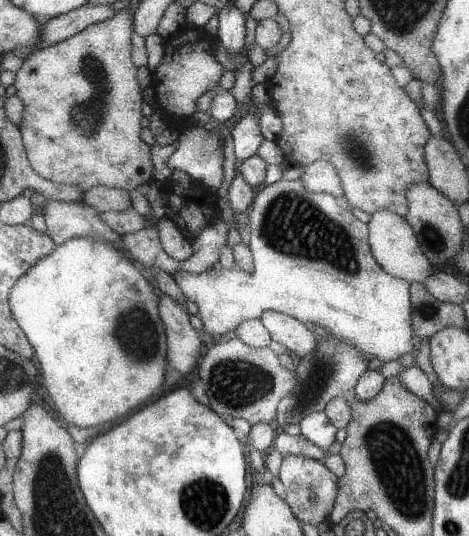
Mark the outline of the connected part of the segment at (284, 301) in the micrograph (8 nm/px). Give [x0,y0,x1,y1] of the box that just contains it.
[171,178,418,365]

